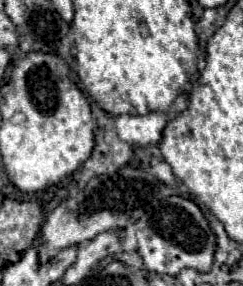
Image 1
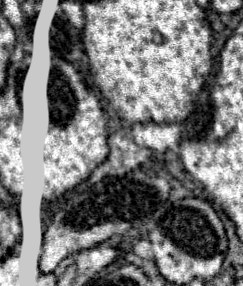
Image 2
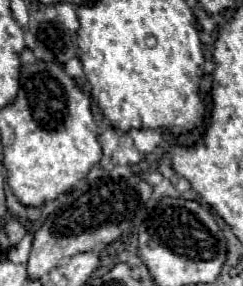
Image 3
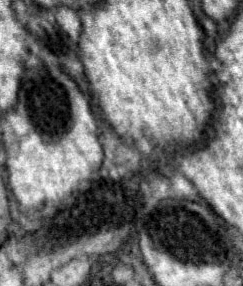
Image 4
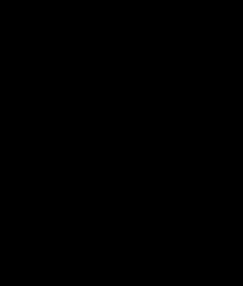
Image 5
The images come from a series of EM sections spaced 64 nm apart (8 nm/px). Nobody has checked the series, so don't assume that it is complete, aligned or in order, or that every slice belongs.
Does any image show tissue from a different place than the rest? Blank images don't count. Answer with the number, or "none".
none

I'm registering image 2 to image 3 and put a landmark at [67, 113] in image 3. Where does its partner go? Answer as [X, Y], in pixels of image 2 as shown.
[78, 115]

